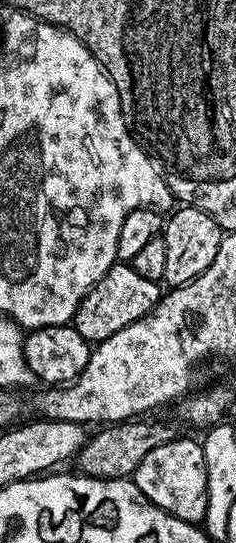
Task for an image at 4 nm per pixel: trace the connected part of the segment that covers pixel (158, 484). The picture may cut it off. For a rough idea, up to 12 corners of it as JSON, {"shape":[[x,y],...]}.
{"shape":[[202,444],[152,449],[132,482],[149,503],[195,525],[208,509]]}

